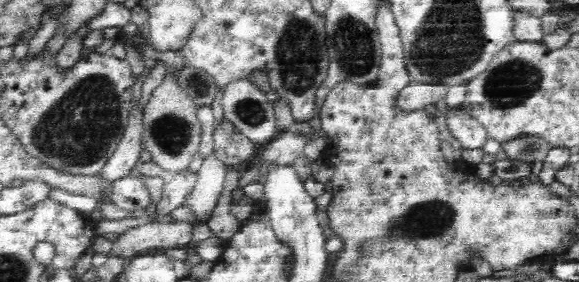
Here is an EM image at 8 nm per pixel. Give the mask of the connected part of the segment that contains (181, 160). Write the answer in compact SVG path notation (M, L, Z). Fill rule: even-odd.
M167 71L162 82L154 88L143 114L143 140L152 161L168 171L188 167L201 142L201 123L197 118L198 107L178 84L178 77Z

